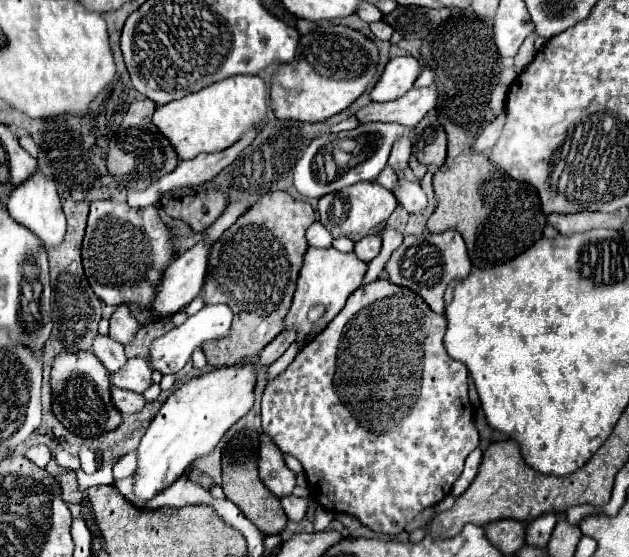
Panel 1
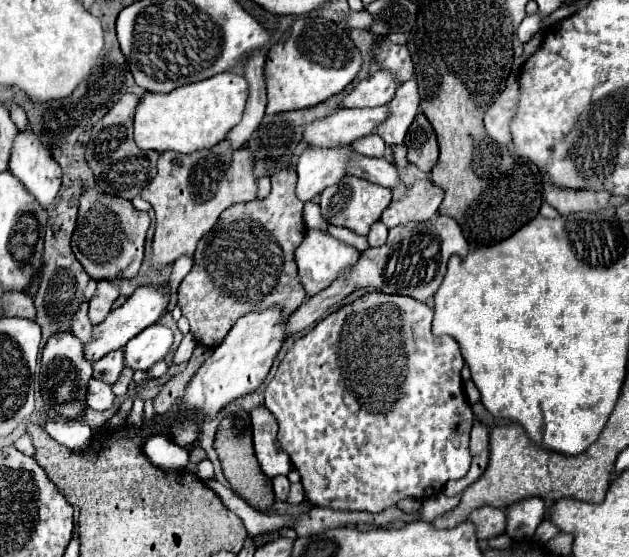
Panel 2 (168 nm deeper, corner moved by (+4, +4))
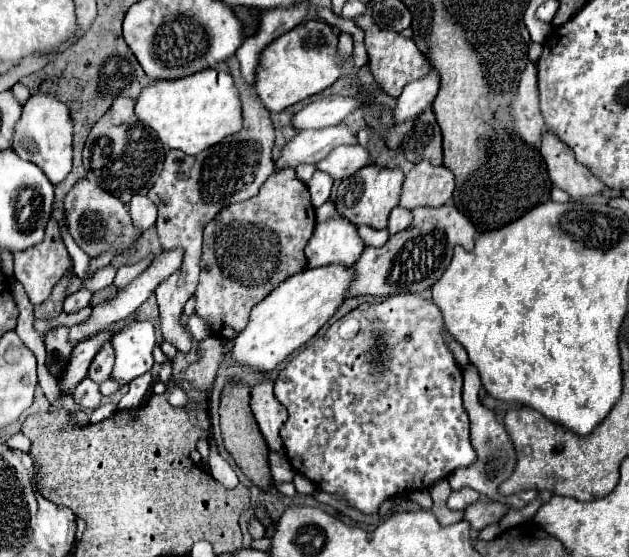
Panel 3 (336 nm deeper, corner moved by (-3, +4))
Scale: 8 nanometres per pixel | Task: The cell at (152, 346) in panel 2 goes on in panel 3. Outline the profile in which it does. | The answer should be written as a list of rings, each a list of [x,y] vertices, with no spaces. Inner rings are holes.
[[[131,322],[127,326],[123,326],[119,332],[115,332],[111,336],[111,344],[115,350],[115,364],[113,364],[113,372],[111,378],[117,380],[119,386],[129,384],[133,378],[145,374],[147,370],[151,370],[153,366],[153,346],[155,346],[155,328],[151,322]]]

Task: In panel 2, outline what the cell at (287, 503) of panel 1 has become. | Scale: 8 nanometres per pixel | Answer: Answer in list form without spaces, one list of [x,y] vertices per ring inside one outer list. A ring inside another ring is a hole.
[[[276,476],[272,480],[272,484],[274,484],[276,498],[282,500],[282,502],[286,502],[288,500],[288,494],[290,494],[290,482],[288,482],[288,478],[286,476]]]

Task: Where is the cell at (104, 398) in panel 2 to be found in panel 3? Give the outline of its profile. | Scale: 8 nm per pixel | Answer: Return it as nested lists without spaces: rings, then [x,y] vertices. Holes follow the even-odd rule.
[[[85,378],[77,384],[77,388],[71,392],[75,404],[79,406],[79,410],[95,410],[101,404],[101,394],[99,394],[99,386]]]

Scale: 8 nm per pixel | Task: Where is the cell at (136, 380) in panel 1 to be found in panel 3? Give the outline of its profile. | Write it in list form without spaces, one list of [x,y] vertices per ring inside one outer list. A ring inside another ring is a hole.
[[[105,342],[105,344],[99,348],[97,358],[93,358],[87,376],[89,376],[93,382],[103,382],[103,380],[109,380],[111,368],[113,368],[113,348],[111,348],[109,342]]]

